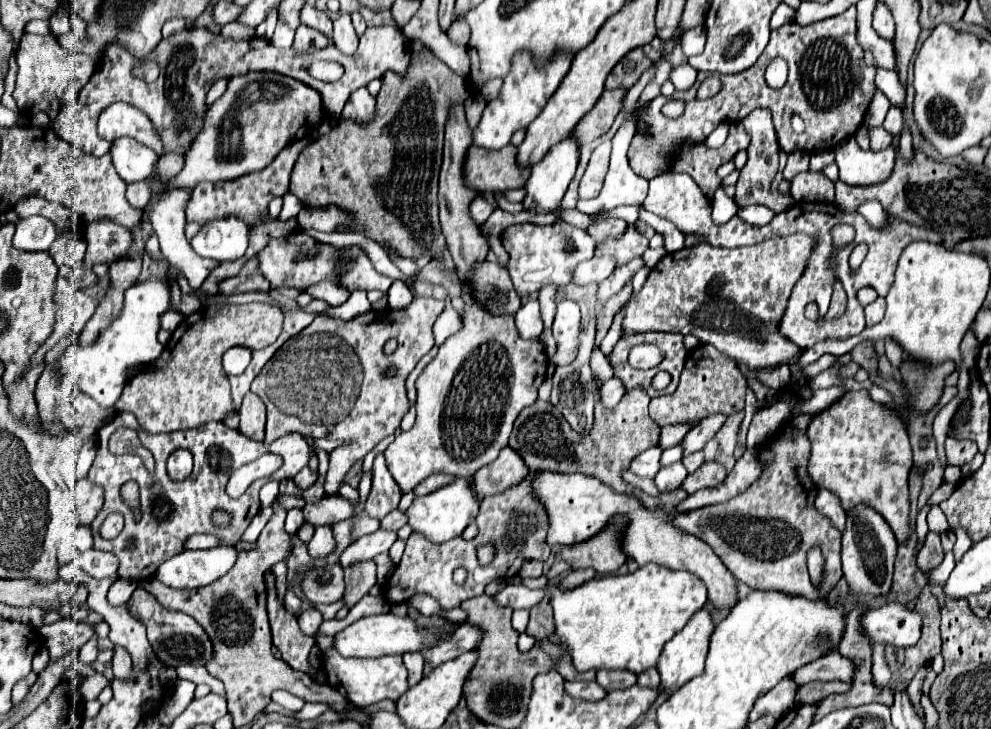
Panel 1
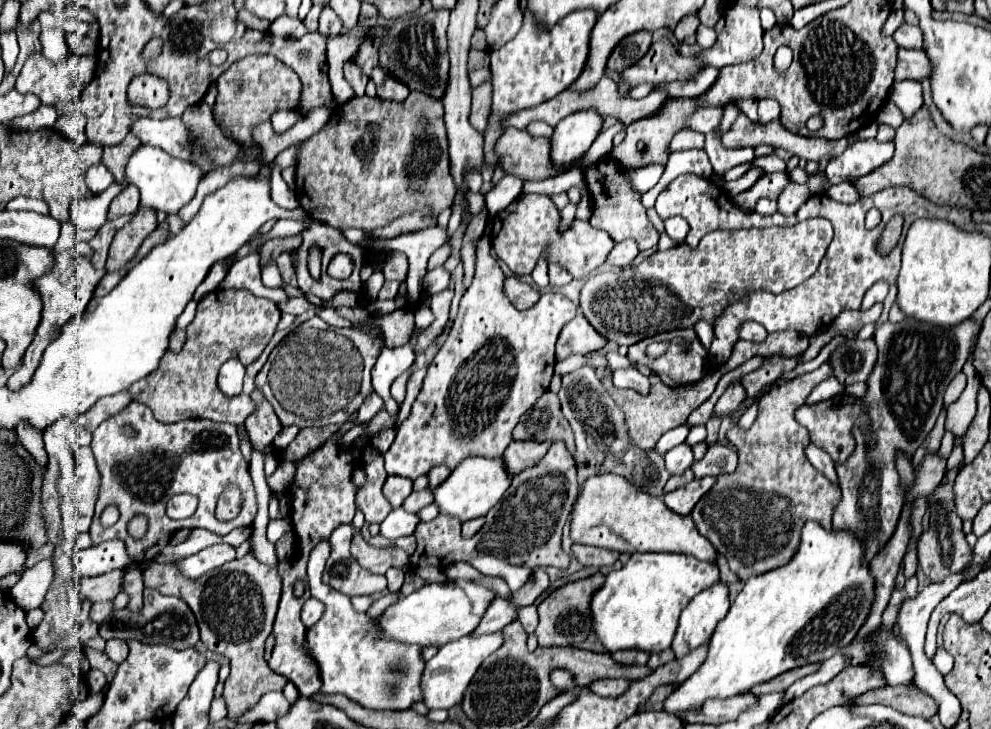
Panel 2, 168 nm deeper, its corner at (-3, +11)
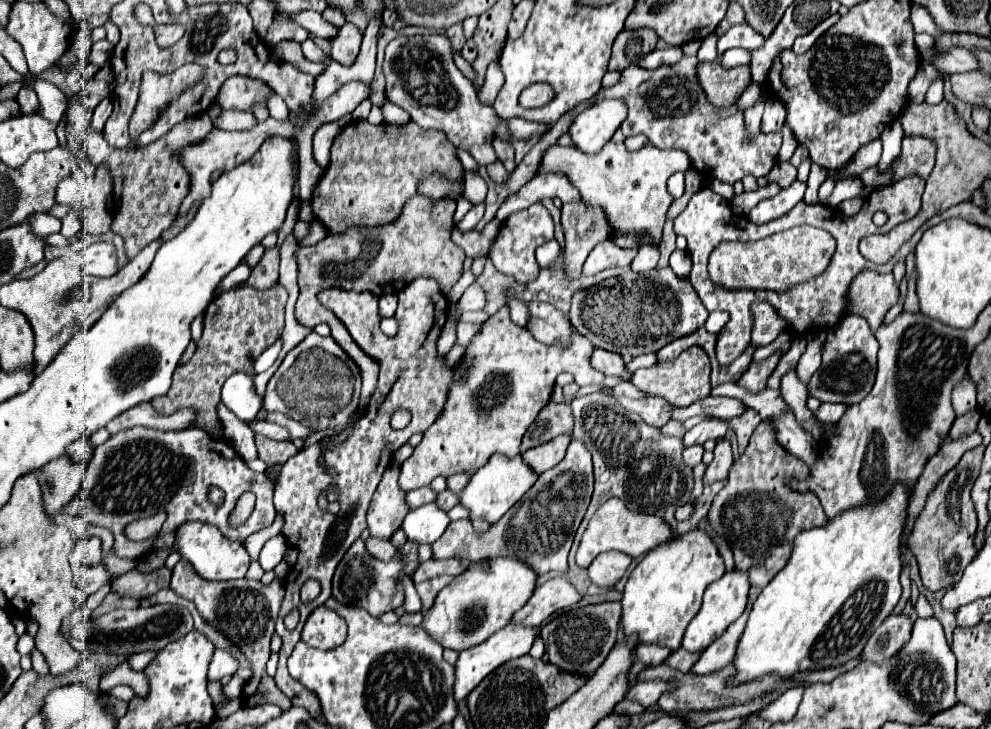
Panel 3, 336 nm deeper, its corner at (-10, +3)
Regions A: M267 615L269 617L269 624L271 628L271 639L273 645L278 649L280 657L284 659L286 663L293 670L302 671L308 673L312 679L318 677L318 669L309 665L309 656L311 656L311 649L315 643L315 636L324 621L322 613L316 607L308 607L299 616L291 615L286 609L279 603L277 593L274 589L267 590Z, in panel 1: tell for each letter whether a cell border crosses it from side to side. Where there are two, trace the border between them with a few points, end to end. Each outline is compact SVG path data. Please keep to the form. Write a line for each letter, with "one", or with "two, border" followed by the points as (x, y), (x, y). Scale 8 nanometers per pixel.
A: two, border (297, 616), (299, 628), (306, 634), (314, 636)

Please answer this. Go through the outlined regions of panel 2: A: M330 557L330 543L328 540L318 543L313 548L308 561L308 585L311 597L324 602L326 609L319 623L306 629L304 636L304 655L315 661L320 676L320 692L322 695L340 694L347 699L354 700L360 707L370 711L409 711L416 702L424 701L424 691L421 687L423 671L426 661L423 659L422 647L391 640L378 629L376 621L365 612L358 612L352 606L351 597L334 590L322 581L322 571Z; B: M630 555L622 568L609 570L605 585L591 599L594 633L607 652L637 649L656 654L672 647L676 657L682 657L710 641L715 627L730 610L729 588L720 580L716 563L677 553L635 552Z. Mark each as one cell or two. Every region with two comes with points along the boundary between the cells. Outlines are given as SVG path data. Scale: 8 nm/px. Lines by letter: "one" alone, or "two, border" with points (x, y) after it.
A: one
B: two, border (719, 581), (699, 591), (681, 609), (671, 642), (672, 646)

